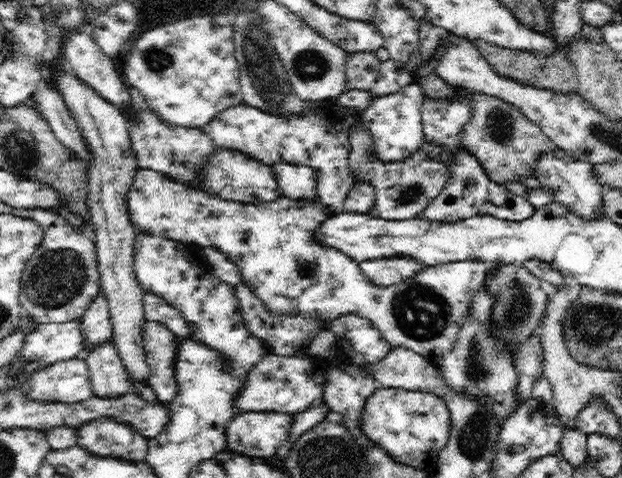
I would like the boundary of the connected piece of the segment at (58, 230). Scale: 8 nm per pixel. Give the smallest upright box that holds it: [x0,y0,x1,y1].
[19,209,102,324]

